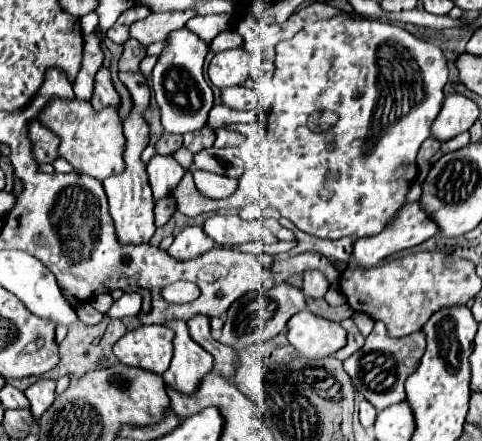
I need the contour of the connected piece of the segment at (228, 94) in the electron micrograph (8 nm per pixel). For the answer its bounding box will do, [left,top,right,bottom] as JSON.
[220,86,248,110]

